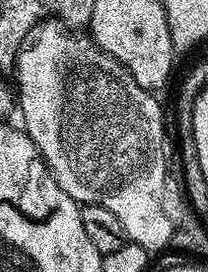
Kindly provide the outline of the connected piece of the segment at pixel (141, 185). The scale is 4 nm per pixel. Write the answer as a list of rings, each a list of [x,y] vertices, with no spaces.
[[[57,18],[43,20],[41,24],[37,24],[31,30],[29,40],[22,45],[18,52],[17,76],[16,108],[19,113],[22,111],[21,127],[40,150],[40,154],[45,158],[46,165],[50,168],[50,172],[56,178],[59,186],[72,199],[77,200],[79,205],[95,204],[96,206],[104,206],[104,210],[112,210],[112,214],[116,214],[116,219],[124,226],[124,234],[129,243],[144,246],[151,254],[158,254],[169,249],[172,234],[176,234],[176,226],[180,226],[180,222],[187,215],[188,204],[184,199],[183,185],[180,183],[175,169],[174,172],[170,169],[170,160],[166,157],[166,124],[162,121],[162,108],[158,105],[159,97],[155,93],[141,88],[137,84],[136,78],[132,78],[132,74],[128,74],[128,70],[124,70],[124,66],[120,66],[120,62],[116,62],[116,58],[112,58],[107,52],[100,50],[100,46],[96,46],[89,35],[79,34],[77,31],[67,28]]]

